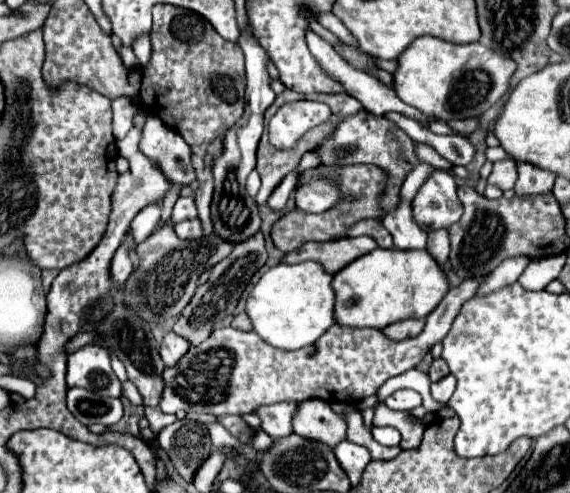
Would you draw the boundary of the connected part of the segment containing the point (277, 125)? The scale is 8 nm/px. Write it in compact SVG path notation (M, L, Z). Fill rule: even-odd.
M296 101L282 105L270 119L270 143L278 149L290 149L302 133L330 121L332 111L326 103Z

